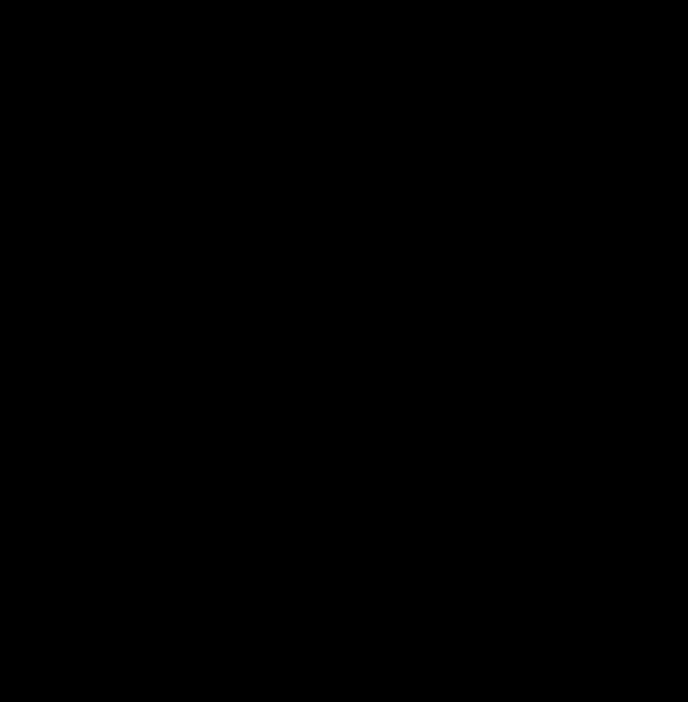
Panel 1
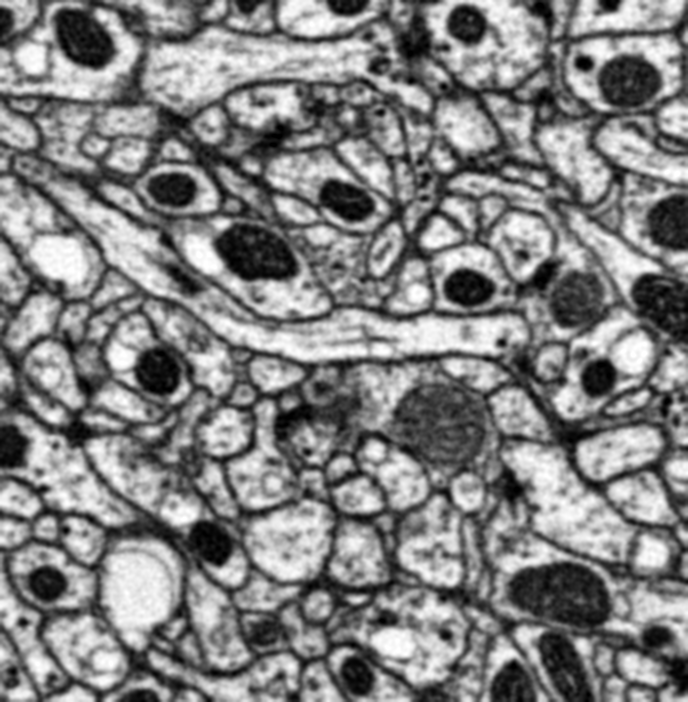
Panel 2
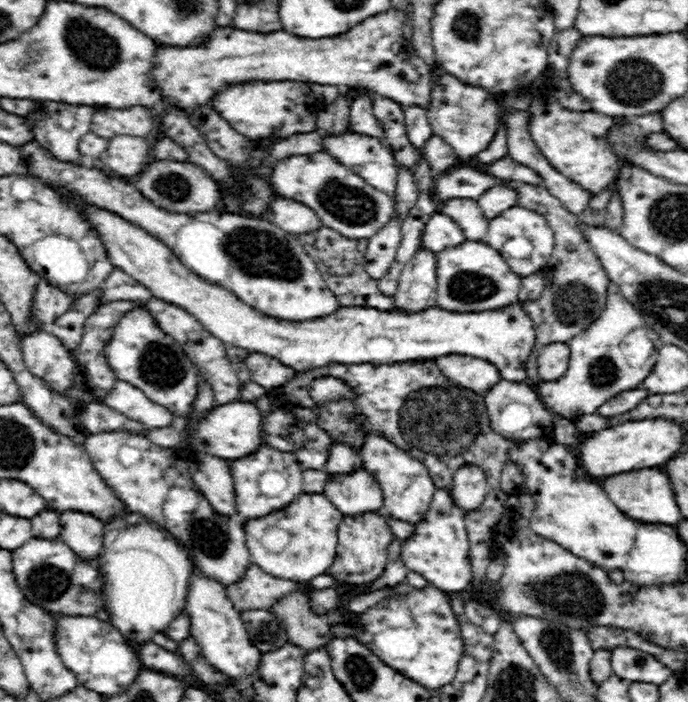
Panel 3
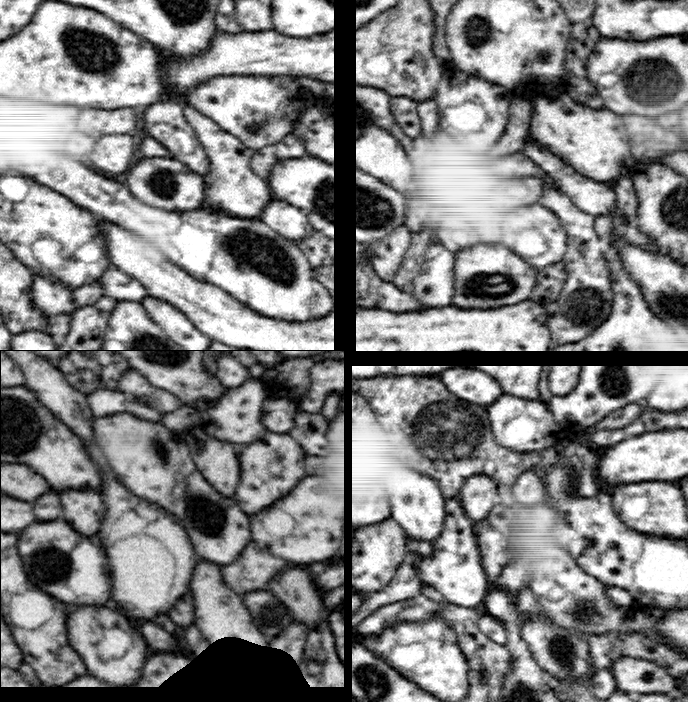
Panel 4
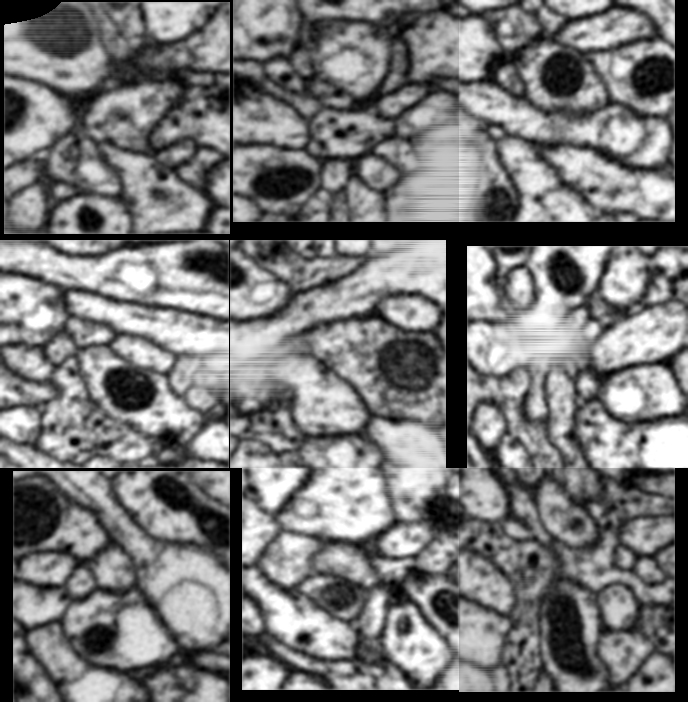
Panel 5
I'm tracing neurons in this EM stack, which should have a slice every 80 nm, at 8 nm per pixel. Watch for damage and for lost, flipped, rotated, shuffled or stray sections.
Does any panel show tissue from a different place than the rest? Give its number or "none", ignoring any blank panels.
none

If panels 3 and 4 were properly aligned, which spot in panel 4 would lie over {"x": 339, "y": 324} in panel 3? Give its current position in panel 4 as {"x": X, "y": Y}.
{"x": 329, "y": 323}

